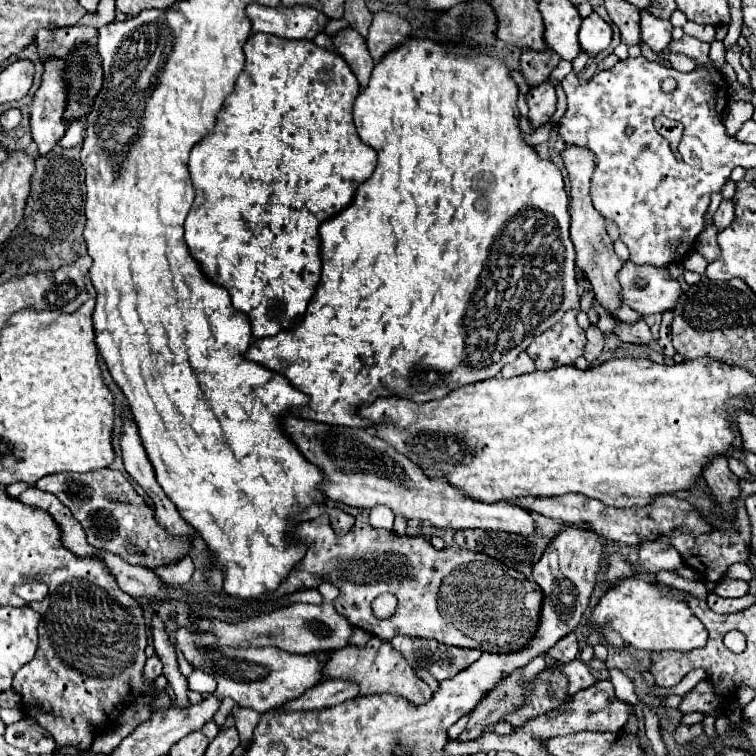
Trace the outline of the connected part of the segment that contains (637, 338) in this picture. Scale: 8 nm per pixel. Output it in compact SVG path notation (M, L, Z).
M636 321L636 323L620 323L614 333L622 339L622 341L628 341L628 343L640 343L640 345L650 345L654 343L654 337L652 337L652 331L650 327L646 325L646 321Z

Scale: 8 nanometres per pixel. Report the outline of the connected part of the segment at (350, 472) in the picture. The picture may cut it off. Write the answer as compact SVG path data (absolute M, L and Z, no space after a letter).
M286 415L282 419L286 435L298 445L308 461L320 467L326 475L322 491L328 499L340 501L352 507L372 509L384 505L394 511L394 515L406 519L418 519L440 529L486 529L486 531L506 531L522 537L530 537L536 531L536 523L530 511L512 505L510 501L484 503L476 499L466 499L444 479L428 479L424 471L392 447L378 439L372 427L352 429L336 427L316 421L306 421L298 415Z

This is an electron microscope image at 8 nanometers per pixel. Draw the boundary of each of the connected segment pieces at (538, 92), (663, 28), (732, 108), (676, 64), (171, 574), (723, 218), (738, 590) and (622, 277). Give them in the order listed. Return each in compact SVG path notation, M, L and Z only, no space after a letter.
M544 81L536 87L530 89L530 93L526 95L528 99L528 107L530 107L530 121L534 127L540 127L544 123L550 121L550 117L556 111L556 91L554 85Z
M648 9L640 13L640 31L642 43L646 43L654 51L662 51L672 39L672 23L668 19L656 17Z
M730 101L726 115L724 115L724 125L726 125L726 133L734 135L744 121L752 119L754 113L754 105L748 101Z
M670 55L670 63L672 63L672 67L674 69L678 69L678 71L692 71L694 67L696 67L696 63L692 61L692 59L688 59L688 57L684 57L684 55Z
M184 557L180 563L176 563L172 567L160 567L160 569L156 569L156 573L168 585L184 585L186 581L192 579L194 565L192 565L190 557Z
M722 199L720 207L718 207L716 215L714 215L714 221L712 221L712 223L718 227L718 231L726 229L726 227L732 223L732 219L734 219L734 209L736 209L736 205L734 205L732 201Z
M724 579L718 583L718 587L714 589L716 595L720 597L744 597L748 593L748 583L746 581L732 581L732 579Z
M626 261L618 273L622 301L642 315L664 313L672 309L682 295L680 283L670 277L666 267L634 265Z

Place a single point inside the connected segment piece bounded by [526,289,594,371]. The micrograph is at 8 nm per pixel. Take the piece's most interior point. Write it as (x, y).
(562, 344)

